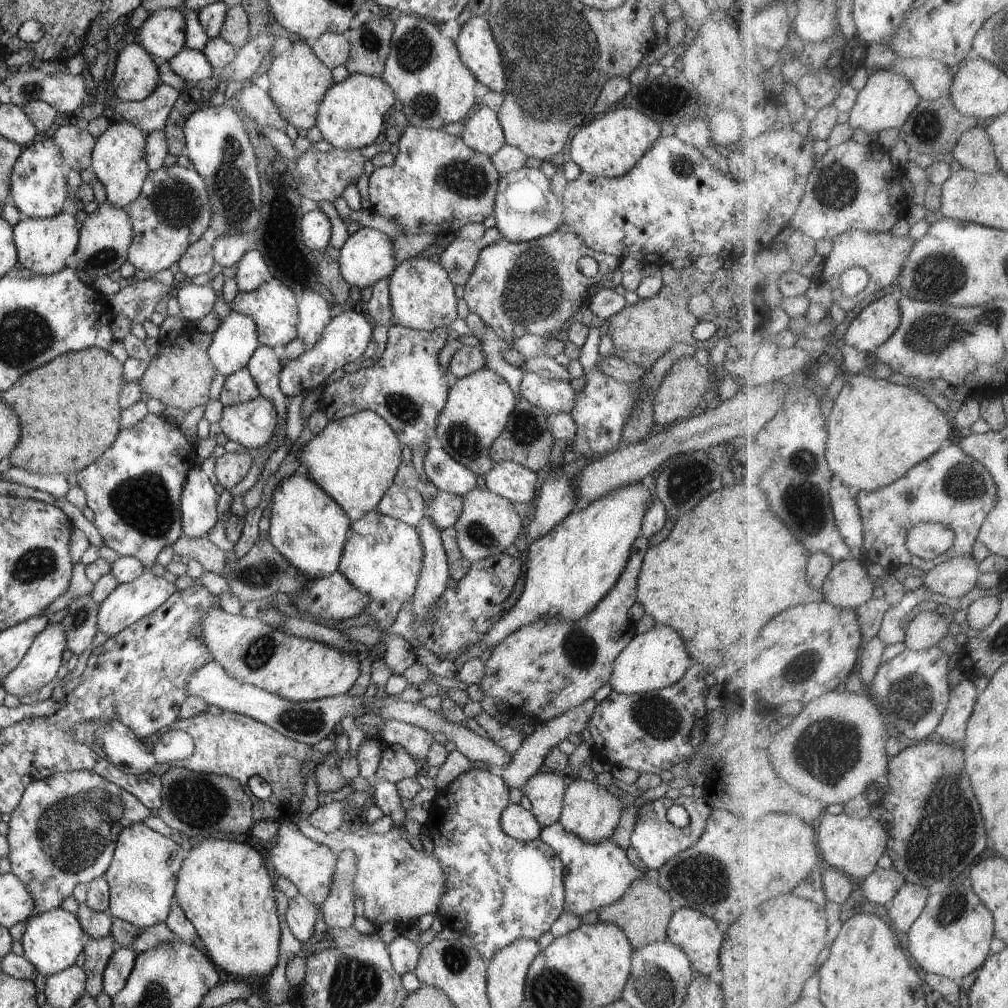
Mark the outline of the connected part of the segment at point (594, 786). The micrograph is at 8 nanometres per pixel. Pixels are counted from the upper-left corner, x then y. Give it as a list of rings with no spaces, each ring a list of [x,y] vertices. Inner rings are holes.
[[[576,777],[572,778],[572,782],[565,788],[559,823],[568,832],[573,832],[582,840],[591,843],[612,837],[620,816],[622,816],[622,810],[626,808],[622,800],[611,794],[605,786],[599,784],[596,778],[588,781]]]

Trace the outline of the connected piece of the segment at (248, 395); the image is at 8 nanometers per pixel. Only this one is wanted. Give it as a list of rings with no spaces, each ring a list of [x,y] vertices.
[[[244,367],[226,377],[218,399],[225,407],[229,407],[254,400],[260,396],[261,392],[258,390],[256,382],[248,369]]]

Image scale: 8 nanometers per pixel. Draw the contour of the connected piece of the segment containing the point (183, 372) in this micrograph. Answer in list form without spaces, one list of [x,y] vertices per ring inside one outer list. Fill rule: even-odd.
[[[189,323],[183,328],[180,334],[174,337],[159,336],[159,348],[156,357],[150,358],[147,363],[148,368],[146,372],[139,378],[140,386],[143,392],[146,392],[150,398],[158,398],[162,404],[166,406],[173,406],[184,410],[188,413],[192,408],[202,404],[209,403],[209,392],[211,389],[211,382],[218,374],[217,368],[212,364],[208,354],[208,347],[210,346],[212,335],[210,333],[203,333],[196,327],[196,323]]]

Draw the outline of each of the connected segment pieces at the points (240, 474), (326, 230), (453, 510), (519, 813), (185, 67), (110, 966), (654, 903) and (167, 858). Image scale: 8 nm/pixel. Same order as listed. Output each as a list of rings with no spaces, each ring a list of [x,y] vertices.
[[[224,453],[215,462],[215,475],[218,479],[219,488],[229,489],[238,484],[253,465],[251,454]]]
[[[316,208],[302,215],[302,238],[304,244],[315,252],[324,252],[328,250],[331,239],[332,222],[326,213]]]
[[[438,490],[426,507],[426,514],[438,528],[455,526],[463,511],[463,497]]]
[[[510,803],[502,811],[500,822],[502,830],[508,836],[524,842],[538,839],[542,830],[532,811],[514,803]]]
[[[186,47],[168,61],[168,64],[174,74],[189,84],[197,84],[213,74],[213,67],[204,54]]]
[[[118,946],[108,959],[103,972],[103,992],[110,998],[124,988],[130,976],[138,953],[130,946]]]
[[[640,879],[632,882],[631,887],[620,900],[597,910],[598,920],[619,926],[628,937],[634,949],[654,941],[667,939],[667,926],[675,907],[671,896],[652,880]]]
[[[134,823],[117,836],[113,859],[103,877],[109,884],[108,912],[139,929],[163,923],[174,903],[175,886],[187,851],[176,837],[166,837],[144,823]]]

